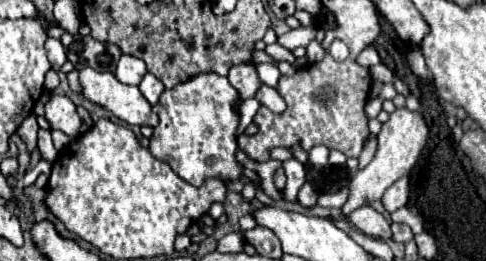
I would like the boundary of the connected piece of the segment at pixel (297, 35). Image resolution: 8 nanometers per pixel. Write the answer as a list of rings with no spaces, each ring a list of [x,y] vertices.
[[[302,26],[302,28],[298,28],[298,30],[290,30],[290,32],[286,32],[286,34],[282,34],[282,36],[278,36],[278,44],[280,46],[284,46],[286,50],[294,50],[296,46],[308,46],[308,42],[310,40],[314,40],[314,36],[316,36],[316,30],[314,28],[310,28],[310,26]]]

